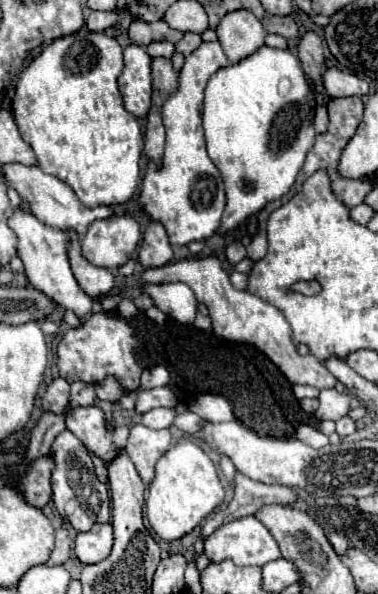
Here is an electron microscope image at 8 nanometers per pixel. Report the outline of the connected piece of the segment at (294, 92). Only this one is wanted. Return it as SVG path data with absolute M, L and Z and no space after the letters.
M262 45L256 53L234 65L218 69L208 79L202 109L204 133L208 143L208 155L222 173L228 197L216 235L224 235L226 231L234 229L246 217L262 211L266 203L282 199L294 187L296 177L306 161L306 153L316 141L316 131L312 125L314 105L314 93L306 81L298 57L294 57L290 51L274 49L268 45Z

